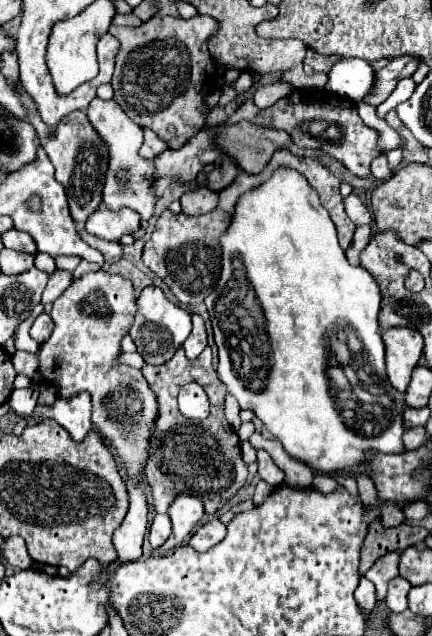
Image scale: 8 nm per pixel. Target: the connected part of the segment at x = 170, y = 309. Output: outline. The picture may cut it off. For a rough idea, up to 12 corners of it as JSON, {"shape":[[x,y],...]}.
{"shape":[[157,286],[137,298],[129,330],[147,364],[187,340],[191,316]]}

